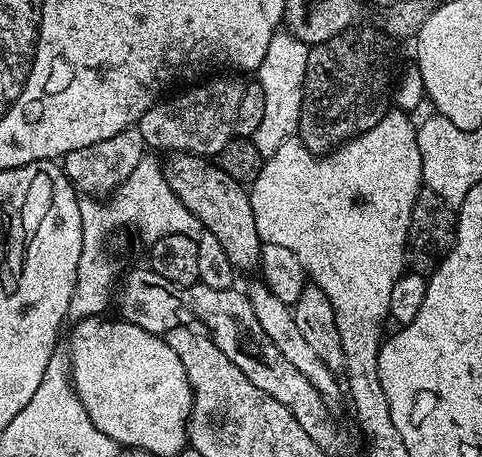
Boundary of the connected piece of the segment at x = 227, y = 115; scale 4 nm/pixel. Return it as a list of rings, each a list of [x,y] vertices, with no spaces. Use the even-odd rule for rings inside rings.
[[[216,77],[213,81],[204,81],[201,85],[192,85],[185,93],[180,93],[177,97],[168,97],[157,100],[142,115],[138,122],[142,133],[142,139],[149,150],[168,149],[178,153],[196,153],[200,157],[209,159],[215,158],[216,154],[226,147],[226,143],[233,140],[236,128],[234,119],[238,115],[238,107],[242,104],[242,95],[244,94],[244,85],[236,82],[232,77]]]

